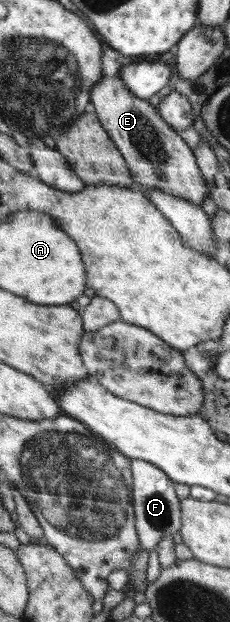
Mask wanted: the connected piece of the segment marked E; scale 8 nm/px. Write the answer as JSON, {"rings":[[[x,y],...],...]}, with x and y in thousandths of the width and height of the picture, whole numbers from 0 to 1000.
{"rings":[[[517,114],[504,122],[439,127],[439,130],[413,133],[409,143],[396,145],[396,169],[400,178],[443,198],[443,204],[461,207],[461,212],[487,220],[491,228],[539,251],[561,275],[591,291],[587,302],[691,304],[713,310],[778,315],[843,330],[878,330],[913,307],[857,262],[839,238],[783,220],[778,214],[765,214],[765,209],[748,211],[739,207],[739,201],[704,193],[700,183],[678,182],[678,175],[643,162],[626,162],[626,159],[609,159],[570,150],[526,129]]]}

